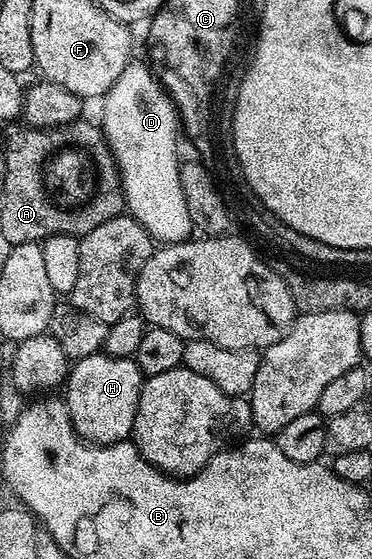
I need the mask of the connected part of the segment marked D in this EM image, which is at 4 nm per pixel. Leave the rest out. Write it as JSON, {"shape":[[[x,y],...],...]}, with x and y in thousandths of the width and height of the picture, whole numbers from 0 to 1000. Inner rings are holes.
{"shape":[[[352,109],[312,138],[301,159],[272,172],[274,216],[269,229],[293,275],[306,275],[317,313],[328,318],[323,347],[333,370],[387,406],[403,426],[427,436],[495,435],[516,420],[516,401],[505,388],[505,367],[495,367],[495,338],[484,338],[484,283],[478,284],[478,242],[484,249],[484,208],[468,179],[441,161],[438,150],[371,109]]]}

